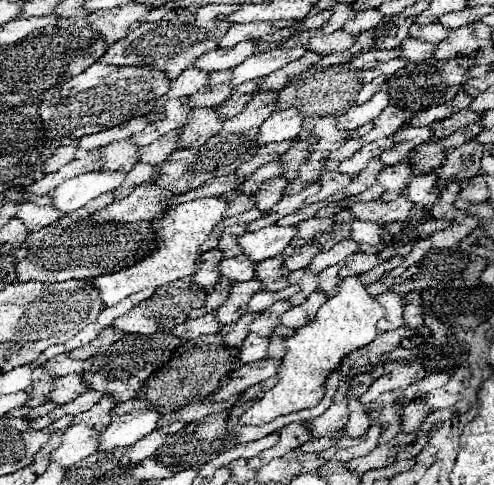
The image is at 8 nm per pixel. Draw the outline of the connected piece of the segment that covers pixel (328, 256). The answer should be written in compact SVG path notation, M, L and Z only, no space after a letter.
M343 240L343 242L335 244L331 250L319 252L319 254L311 260L311 264L309 264L307 268L313 270L313 272L321 272L321 270L325 270L325 268L329 268L329 266L339 264L341 260L345 260L347 256L351 256L351 254L355 254L355 252L359 252L359 244L353 242L353 240Z

